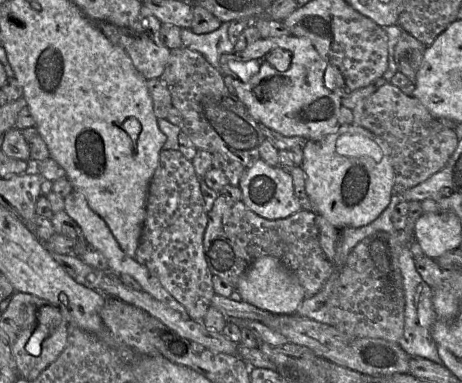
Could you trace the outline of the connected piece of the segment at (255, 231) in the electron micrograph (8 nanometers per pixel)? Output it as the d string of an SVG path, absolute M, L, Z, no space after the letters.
M219 194L207 214L203 249L209 271L227 281L235 291L244 271L262 256L278 258L301 284L305 298L315 295L334 271L340 229L316 211L302 209L287 218L269 220L248 209L242 201Z

